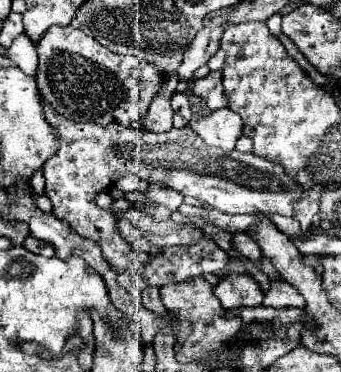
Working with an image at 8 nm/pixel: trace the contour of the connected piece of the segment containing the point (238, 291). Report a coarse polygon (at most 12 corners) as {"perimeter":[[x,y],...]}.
{"perimeter":[[231,275],[213,289],[223,309],[263,303],[257,281]]}

